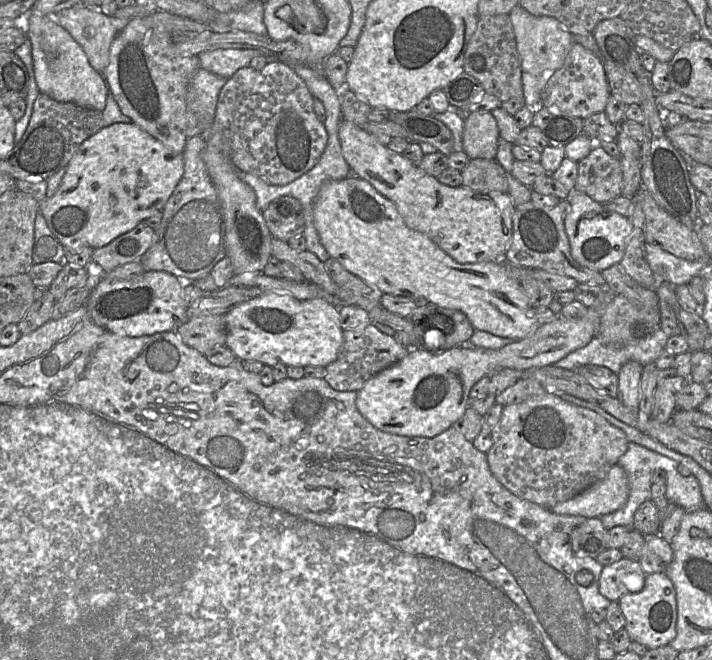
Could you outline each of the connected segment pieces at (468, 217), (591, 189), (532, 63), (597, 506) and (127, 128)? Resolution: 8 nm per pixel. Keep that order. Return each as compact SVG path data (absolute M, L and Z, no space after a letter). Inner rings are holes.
M345 119L339 127L339 141L352 175L366 180L380 194L391 200L409 228L427 236L453 260L461 264L498 263L503 258L511 242L512 219L516 208L508 193L479 192L465 186L450 187L441 184L437 178L381 144L365 129Z
M594 144L591 152L577 162L575 189L604 204L621 195L623 173L620 159Z
M516 5L509 15L521 58L523 98L529 108L541 109L544 107L541 93L552 74L562 66L574 43L574 35L557 19L532 15L520 5Z
M617 463L606 476L573 498L557 503L550 509L559 515L600 517L621 508L628 499L629 482L624 469Z
M113 123L87 138L66 166L55 194L40 203L39 211L55 237L66 248L99 248L109 244L138 223L163 210L184 173L183 153L174 153L135 123Z

